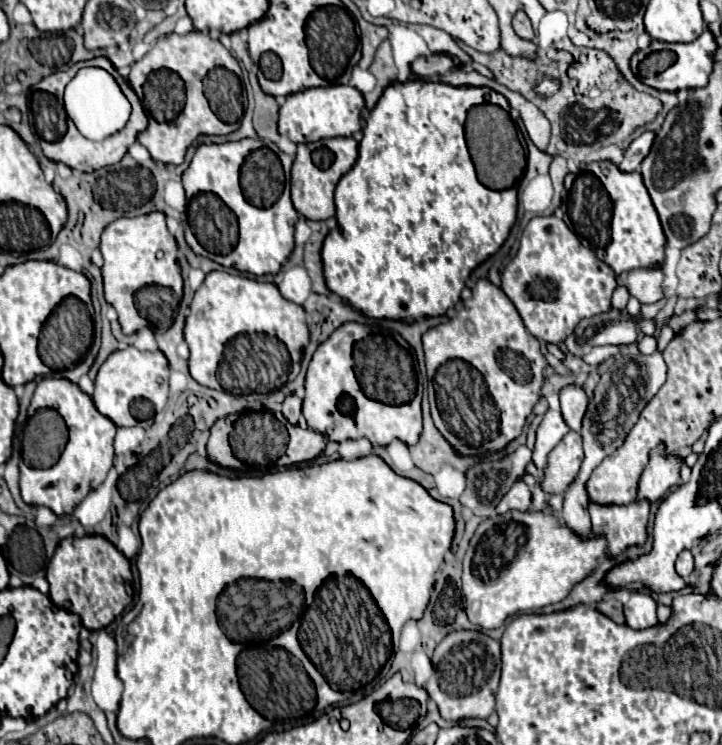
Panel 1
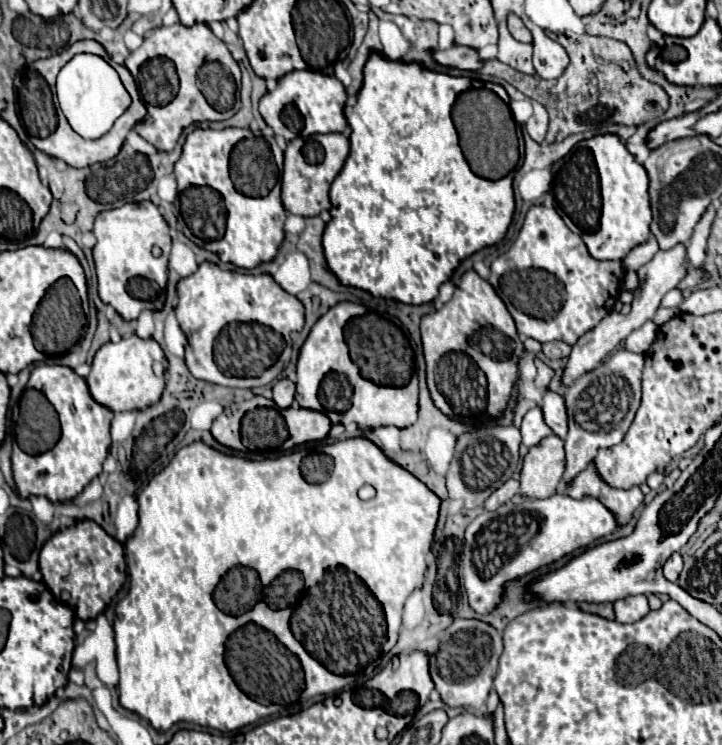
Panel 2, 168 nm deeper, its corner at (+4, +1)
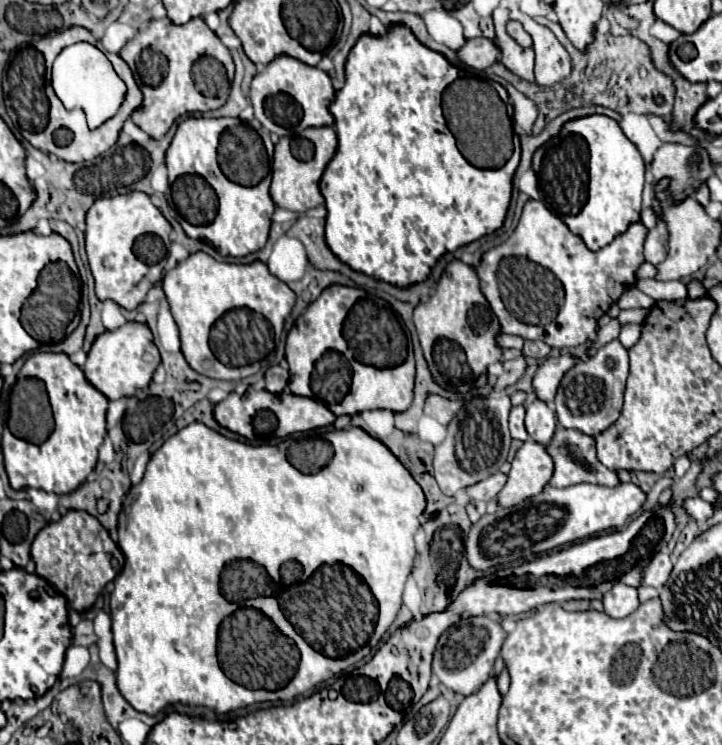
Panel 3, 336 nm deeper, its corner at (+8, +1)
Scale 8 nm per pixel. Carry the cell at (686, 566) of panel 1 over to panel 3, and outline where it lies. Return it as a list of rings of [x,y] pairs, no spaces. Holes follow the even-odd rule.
[[[658,552],[652,556],[650,564],[642,570],[642,584],[644,586],[654,586],[662,588],[672,572],[672,562],[670,562],[670,552]]]

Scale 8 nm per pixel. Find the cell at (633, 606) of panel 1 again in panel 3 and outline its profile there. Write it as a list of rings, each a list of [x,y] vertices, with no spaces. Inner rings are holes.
[[[614,584],[614,588],[606,592],[606,596],[602,596],[602,604],[604,612],[612,618],[624,618],[640,606],[636,590],[628,584]]]

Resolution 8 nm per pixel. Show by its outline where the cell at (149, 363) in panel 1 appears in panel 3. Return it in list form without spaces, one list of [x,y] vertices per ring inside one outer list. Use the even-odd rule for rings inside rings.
[[[126,322],[116,330],[106,330],[102,336],[98,336],[98,340],[94,340],[84,364],[84,374],[88,382],[94,384],[94,388],[98,388],[108,400],[118,400],[122,396],[132,396],[138,388],[146,388],[158,364],[160,354],[152,342],[148,324]]]

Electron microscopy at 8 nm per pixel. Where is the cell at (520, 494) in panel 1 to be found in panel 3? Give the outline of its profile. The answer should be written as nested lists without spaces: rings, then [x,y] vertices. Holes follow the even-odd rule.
[[[496,472],[494,476],[488,476],[486,480],[472,484],[470,488],[466,488],[466,492],[468,492],[470,500],[474,500],[474,502],[488,502],[488,500],[496,498],[496,494],[502,490],[504,484],[506,484],[506,476],[502,472]]]

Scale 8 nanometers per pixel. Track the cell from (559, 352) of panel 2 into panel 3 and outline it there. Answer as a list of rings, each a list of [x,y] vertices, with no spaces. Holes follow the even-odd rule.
[[[526,340],[524,342],[524,348],[522,348],[522,354],[524,356],[530,356],[530,358],[546,358],[550,352],[550,348],[542,342],[532,342],[532,340]]]

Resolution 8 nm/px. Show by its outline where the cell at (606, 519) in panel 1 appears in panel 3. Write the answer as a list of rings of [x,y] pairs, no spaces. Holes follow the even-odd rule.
[[[558,426],[556,432],[554,432],[554,436],[552,436],[552,440],[550,440],[550,444],[546,444],[546,452],[554,460],[554,474],[552,474],[550,482],[548,482],[554,488],[566,488],[566,486],[580,484],[580,482],[602,484],[602,486],[616,486],[620,482],[618,476],[616,476],[616,472],[608,470],[604,464],[598,462],[594,438],[586,436],[584,432]]]

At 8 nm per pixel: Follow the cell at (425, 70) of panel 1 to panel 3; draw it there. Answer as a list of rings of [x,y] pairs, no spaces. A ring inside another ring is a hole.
[[[472,38],[458,50],[458,56],[464,64],[468,64],[476,70],[486,70],[500,58],[500,52],[498,52],[498,46],[494,44],[494,40]],[[492,56],[494,56],[494,60],[492,60]]]

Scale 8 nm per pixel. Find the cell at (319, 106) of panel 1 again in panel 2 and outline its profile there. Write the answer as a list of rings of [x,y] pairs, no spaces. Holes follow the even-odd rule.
[[[294,70],[280,78],[278,86],[260,100],[260,114],[266,124],[274,130],[274,134],[282,134],[286,140],[298,136],[308,138],[312,134],[344,132],[348,126],[344,116],[346,98],[346,88],[336,76],[326,76],[312,70]]]

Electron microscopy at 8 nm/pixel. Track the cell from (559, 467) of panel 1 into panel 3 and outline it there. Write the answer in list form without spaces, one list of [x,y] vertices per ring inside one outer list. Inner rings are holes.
[[[526,440],[512,460],[506,486],[498,492],[498,508],[512,508],[522,500],[540,494],[552,472],[554,462],[546,448],[534,440]]]

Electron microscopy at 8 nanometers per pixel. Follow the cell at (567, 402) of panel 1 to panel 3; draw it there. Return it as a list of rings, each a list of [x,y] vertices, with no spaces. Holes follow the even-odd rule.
[[[532,400],[526,406],[526,432],[538,444],[548,444],[556,430],[556,414],[542,400]]]

